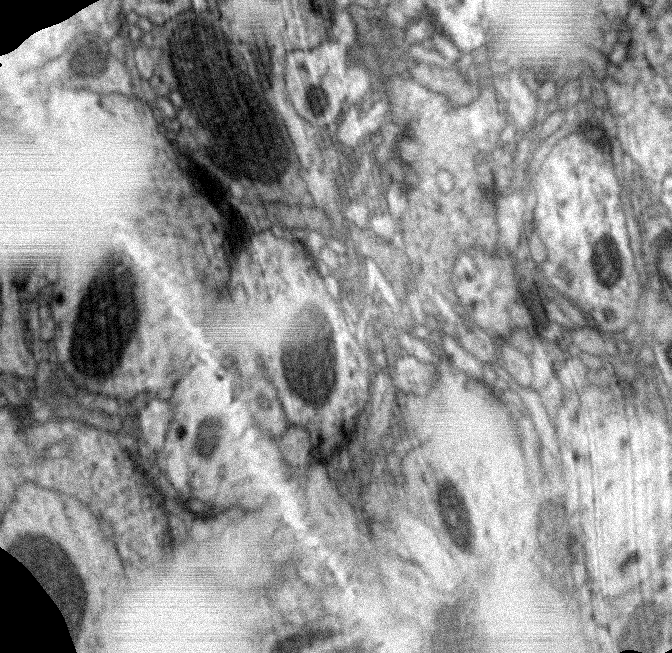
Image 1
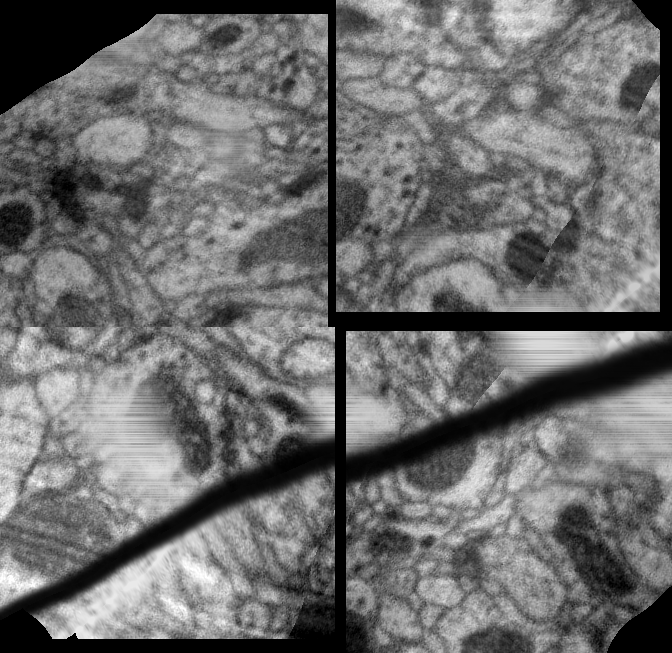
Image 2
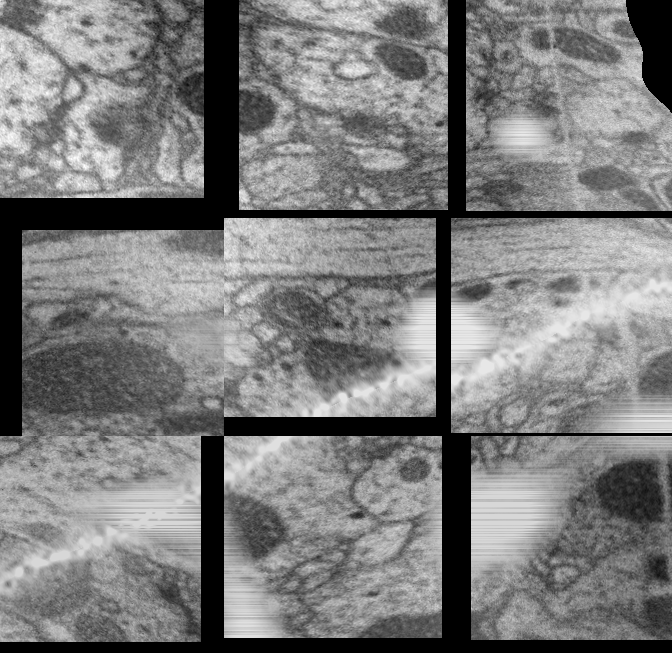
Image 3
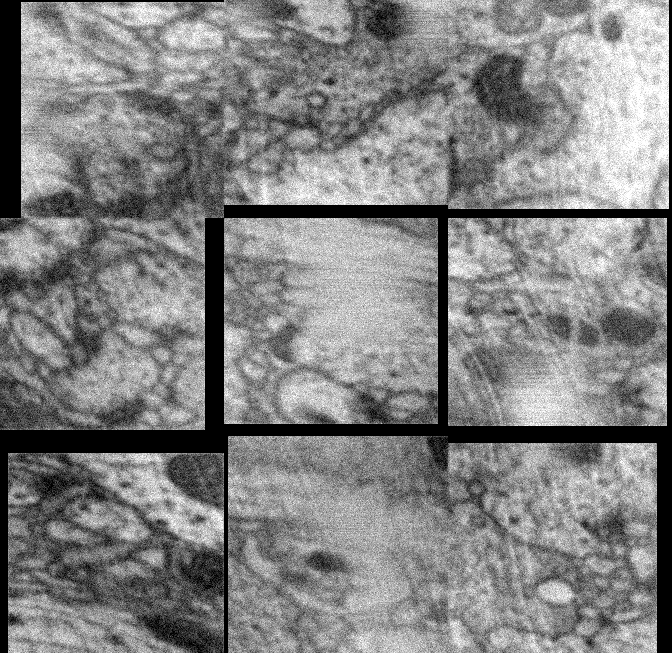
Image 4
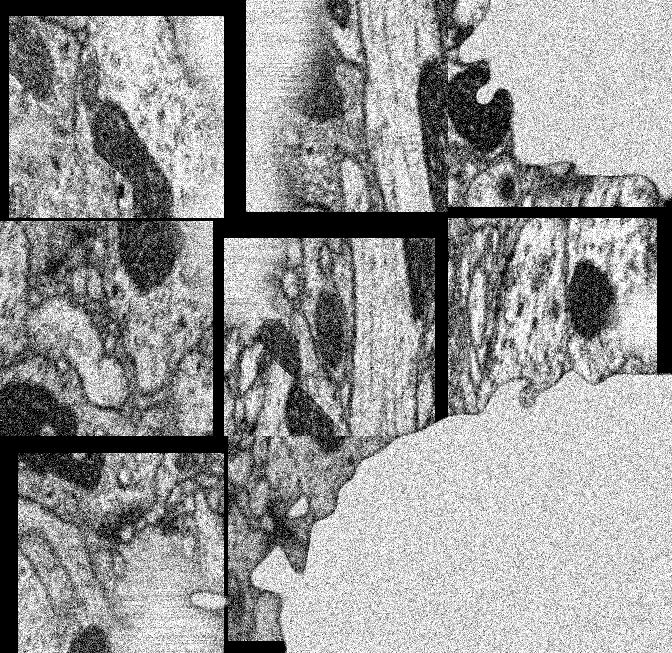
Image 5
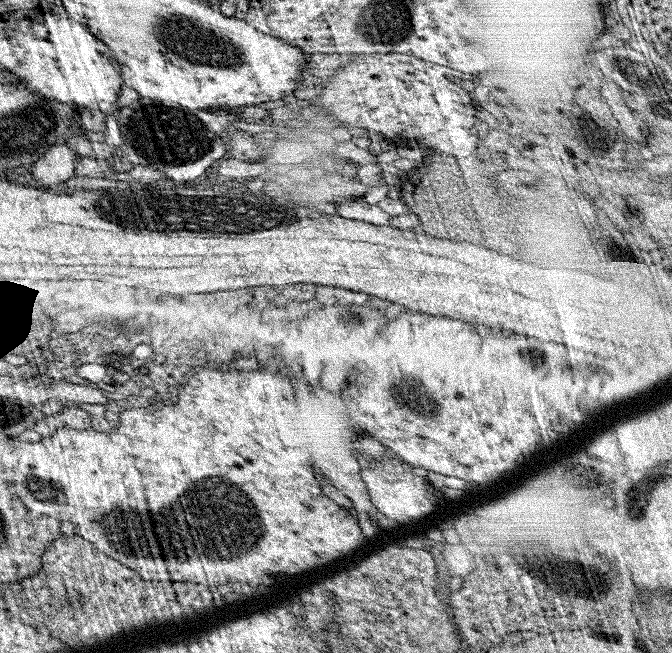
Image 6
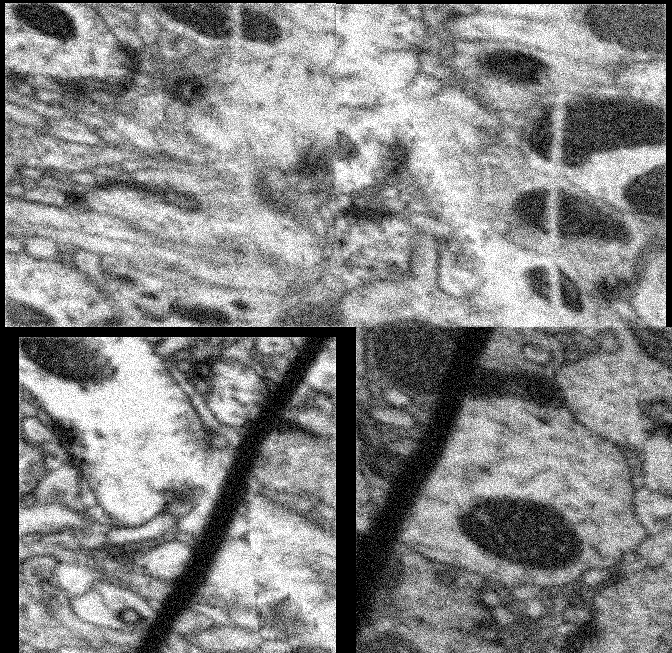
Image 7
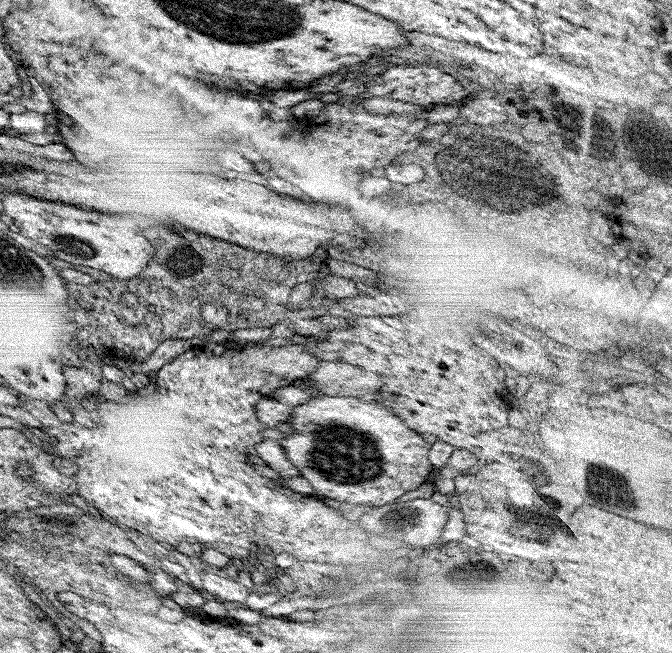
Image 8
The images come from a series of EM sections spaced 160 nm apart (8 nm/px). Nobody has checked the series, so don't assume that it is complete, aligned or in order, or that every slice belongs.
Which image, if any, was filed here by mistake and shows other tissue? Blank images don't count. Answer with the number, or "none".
2

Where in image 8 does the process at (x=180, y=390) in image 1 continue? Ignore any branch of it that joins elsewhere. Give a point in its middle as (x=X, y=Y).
(x=364, y=460)

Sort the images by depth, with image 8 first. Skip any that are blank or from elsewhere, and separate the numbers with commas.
8, 4, 6, 5, 3, 7, 1

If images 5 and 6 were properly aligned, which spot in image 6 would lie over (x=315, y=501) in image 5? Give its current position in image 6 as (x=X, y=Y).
(x=513, y=438)

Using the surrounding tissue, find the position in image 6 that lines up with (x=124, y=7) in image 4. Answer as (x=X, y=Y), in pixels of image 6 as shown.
(x=398, y=501)

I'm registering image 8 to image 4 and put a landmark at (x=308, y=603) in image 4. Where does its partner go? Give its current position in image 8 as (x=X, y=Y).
(x=515, y=376)

